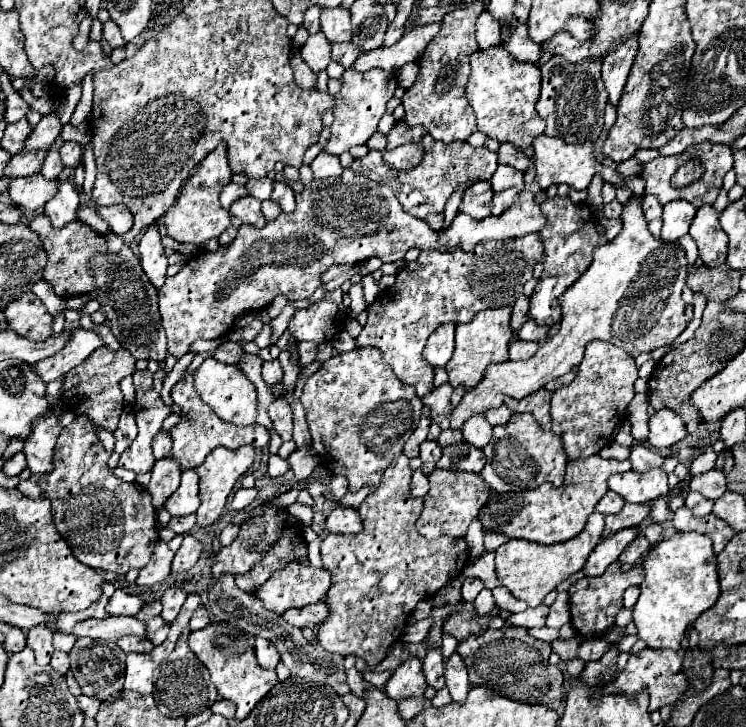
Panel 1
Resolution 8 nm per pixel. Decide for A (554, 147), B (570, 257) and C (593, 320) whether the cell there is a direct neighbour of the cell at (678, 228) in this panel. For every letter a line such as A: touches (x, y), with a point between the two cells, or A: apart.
A: apart
B: apart
C: touches (666, 241)

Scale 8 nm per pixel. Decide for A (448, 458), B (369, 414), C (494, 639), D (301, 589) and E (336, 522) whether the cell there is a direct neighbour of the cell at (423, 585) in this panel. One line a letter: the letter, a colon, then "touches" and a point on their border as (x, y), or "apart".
A: apart
B: touches (385, 470)
C: apart
D: touches (331, 581)
E: touches (351, 533)

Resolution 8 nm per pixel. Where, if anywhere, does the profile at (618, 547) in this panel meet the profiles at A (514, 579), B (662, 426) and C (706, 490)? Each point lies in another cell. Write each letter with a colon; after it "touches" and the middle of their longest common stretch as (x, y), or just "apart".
A: touches (590, 553)
B: apart
C: apart

